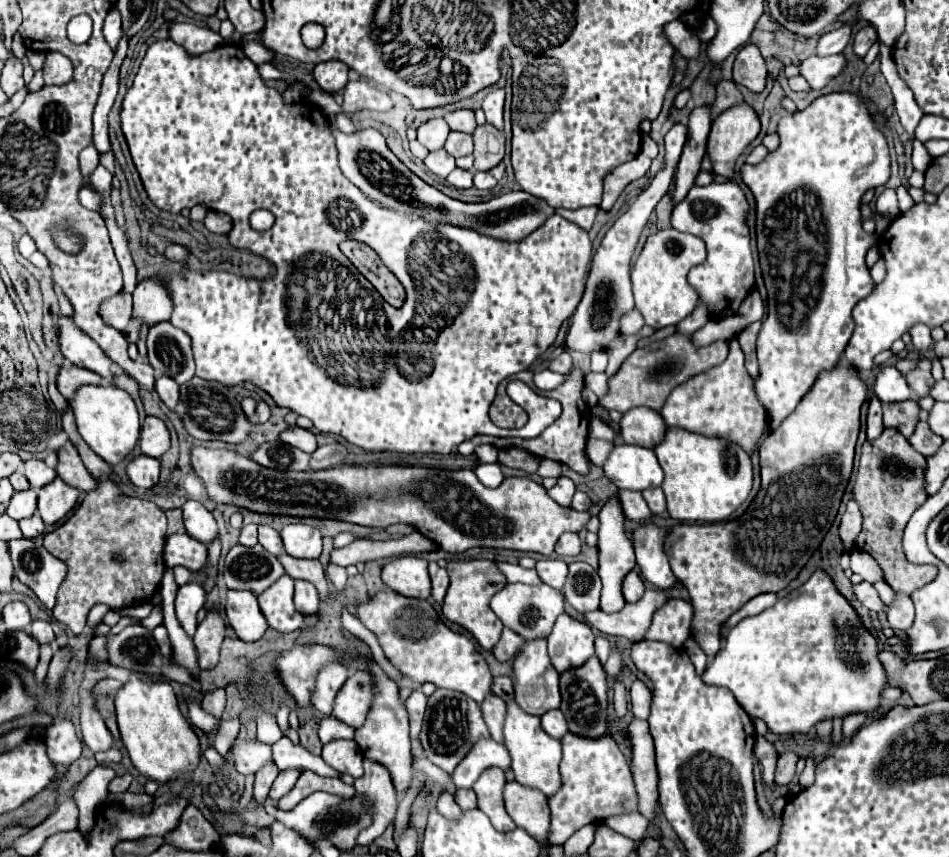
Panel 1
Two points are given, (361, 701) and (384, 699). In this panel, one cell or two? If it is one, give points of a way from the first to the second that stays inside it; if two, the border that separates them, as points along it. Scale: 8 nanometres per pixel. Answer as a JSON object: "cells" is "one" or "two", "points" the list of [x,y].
{"cells":"two","points":[[356,729],[361,728],[361,726],[365,724],[366,717],[369,715],[375,697],[374,676],[371,671],[368,671],[368,669]]}

